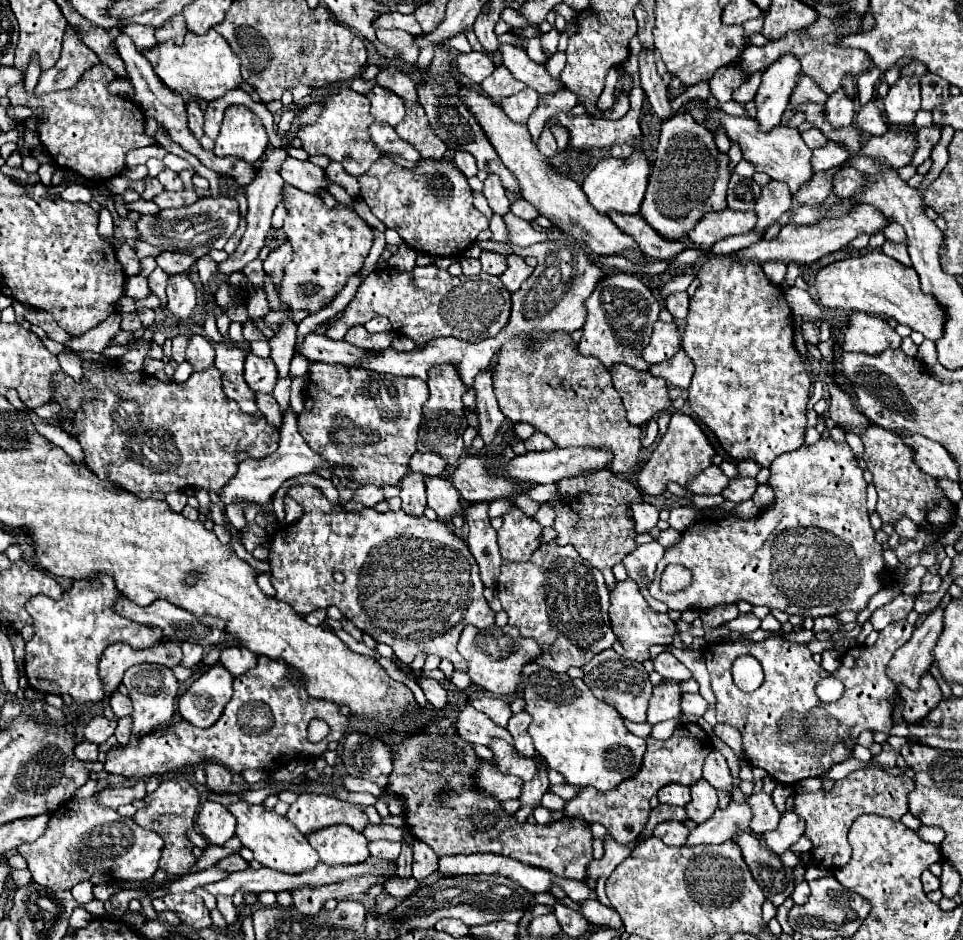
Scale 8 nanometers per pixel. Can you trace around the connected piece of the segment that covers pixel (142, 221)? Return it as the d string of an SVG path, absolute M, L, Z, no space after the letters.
M219 196L219 198L199 198L193 206L161 210L155 216L141 214L141 218L137 220L135 226L137 226L141 240L145 240L157 248L173 250L173 252L179 252L179 254L185 254L191 258L201 258L213 248L221 250L225 246L225 242L237 230L237 224L239 224L237 202L227 196Z

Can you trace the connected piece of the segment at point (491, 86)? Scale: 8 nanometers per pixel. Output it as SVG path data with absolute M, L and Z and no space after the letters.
M497 66L495 72L481 82L483 94L487 98L493 98L495 104L499 104L501 98L509 98L509 96L521 92L523 88L525 88L525 84L519 82L519 80L515 80L505 66Z

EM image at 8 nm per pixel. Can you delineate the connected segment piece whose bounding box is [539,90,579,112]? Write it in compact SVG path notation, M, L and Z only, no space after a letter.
M559 90L559 92L555 92L553 94L553 98L549 100L549 102L539 102L541 106L543 104L547 104L547 106L553 106L553 108L557 108L557 110L565 110L565 112L569 112L575 104L579 104L579 100L577 100L577 96L573 94L573 92L569 92L569 90Z

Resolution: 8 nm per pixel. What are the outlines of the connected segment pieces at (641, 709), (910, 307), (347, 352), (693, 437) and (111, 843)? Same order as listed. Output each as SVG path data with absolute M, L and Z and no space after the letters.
M609 648L609 650L603 650L601 654L597 654L595 658L591 658L583 666L583 672L585 672L583 682L589 686L589 690L597 698L601 698L609 706L613 706L623 718L627 718L631 722L645 722L647 702L651 698L653 686L649 682L649 674L645 672L641 662L633 662L629 658L623 658L613 648Z
M871 250L863 256L855 256L855 258L847 258L847 260L839 260L829 266L823 266L817 272L813 286L819 296L819 304L825 308L843 308L843 310L851 310L851 312L869 312L869 314L877 314L877 316L889 316L889 318L895 318L899 324L905 324L911 330L921 332L925 338L929 338L933 342L937 338L941 338L941 334L943 334L945 312L941 310L941 306L937 302L933 302L933 298L929 294L921 292L917 272L913 268L901 266L897 260L889 258L887 254L883 254L879 250Z
M309 334L299 346L299 354L311 362L339 362L345 366L357 366L357 362L361 362L361 358L369 352L345 340L325 338L323 334Z
M675 412L671 416L665 436L659 440L655 452L647 460L647 466L639 472L637 486L645 494L663 494L667 490L669 482L677 482L677 484L685 486L685 482L693 480L701 470L711 466L713 456L715 456L715 450L713 450L709 438L705 436L705 432L701 430L701 426L689 414Z
M93 798L89 800L69 800L57 814L51 814L49 826L37 842L21 844L17 850L27 860L27 868L31 870L33 882L53 892L57 890L71 890L79 882L91 884L107 884L111 880L149 880L157 870L157 860L161 858L163 840L157 832L145 830L137 826L131 818L119 816L111 808L101 808L95 804Z

